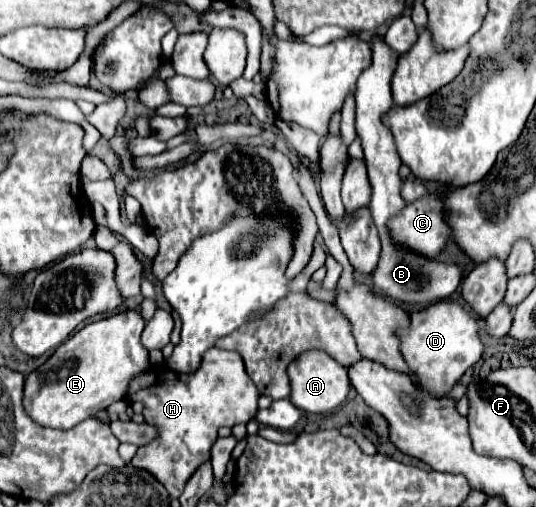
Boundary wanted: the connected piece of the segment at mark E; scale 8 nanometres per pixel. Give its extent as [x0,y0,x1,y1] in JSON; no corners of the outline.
[24,311,148,429]

